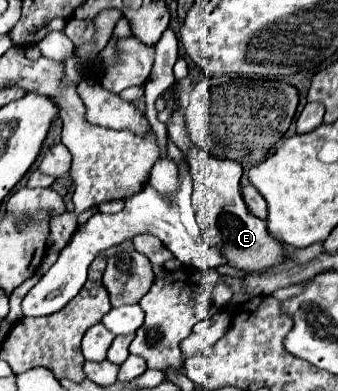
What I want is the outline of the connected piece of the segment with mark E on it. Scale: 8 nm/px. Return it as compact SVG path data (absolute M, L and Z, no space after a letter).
M178 111L168 121L168 135L186 153L186 161L190 165L190 175L194 179L192 201L194 201L196 221L202 231L202 241L212 247L218 247L222 257L226 259L226 265L246 273L264 273L270 267L284 263L288 259L286 245L268 231L264 219L254 217L248 211L248 205L242 199L240 163L228 159L216 159L208 151L194 147L188 141L188 131L184 129L184 119Z

